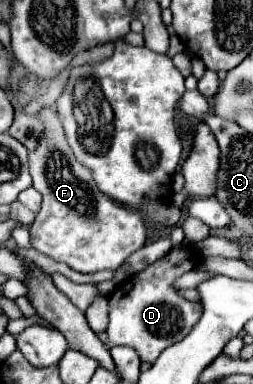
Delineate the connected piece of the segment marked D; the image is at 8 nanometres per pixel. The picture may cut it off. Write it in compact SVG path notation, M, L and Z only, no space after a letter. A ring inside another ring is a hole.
M196 248L170 250L164 258L156 260L144 272L122 282L108 296L108 306L110 306L110 322L106 328L108 348L116 344L132 346L138 350L144 362L152 364L164 348L168 348L174 342L180 342L198 322L202 310L198 308L198 302L184 300L178 294L178 290L166 282L176 282L176 278L180 278L184 272L192 268L198 268L198 264L200 264L200 252Z

